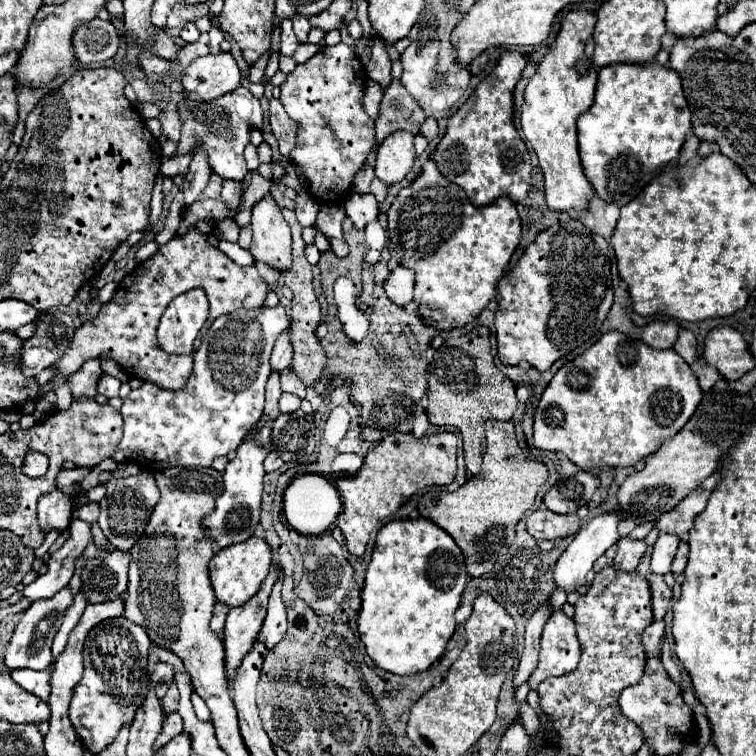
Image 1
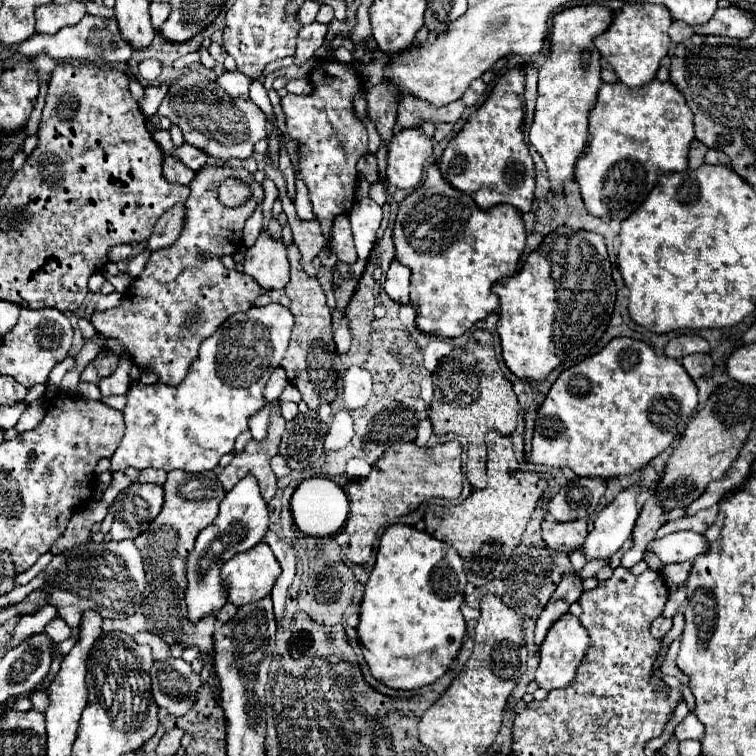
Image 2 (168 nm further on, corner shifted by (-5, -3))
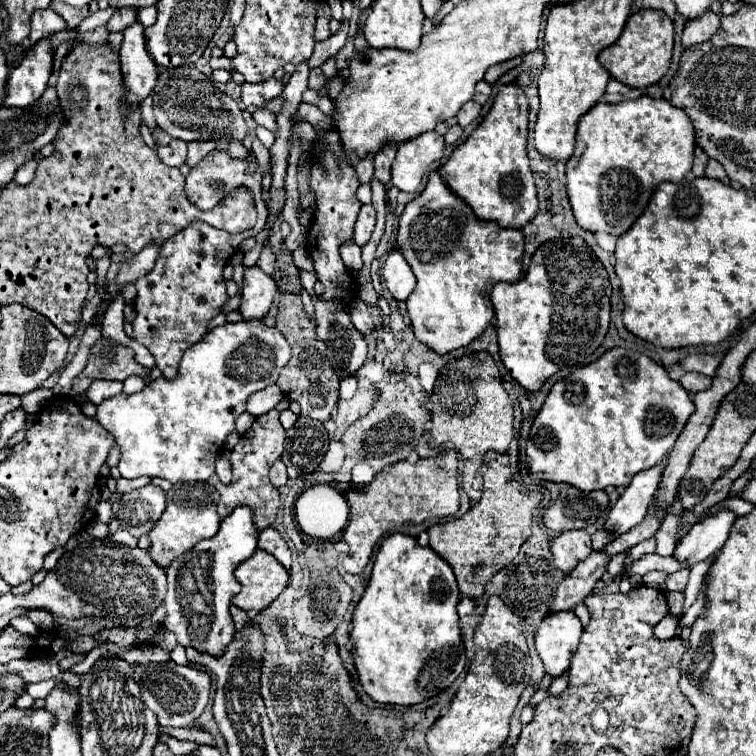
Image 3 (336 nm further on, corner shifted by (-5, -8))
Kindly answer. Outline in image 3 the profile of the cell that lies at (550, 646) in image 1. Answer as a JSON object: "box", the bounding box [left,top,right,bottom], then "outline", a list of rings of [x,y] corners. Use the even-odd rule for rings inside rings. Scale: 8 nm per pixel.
{"box":[534,610,582,678],"outline":[[[574,610],[548,614],[540,622],[534,634],[534,642],[536,642],[536,652],[542,658],[548,674],[556,678],[568,670],[570,658],[578,648],[580,634],[582,634],[582,624],[576,618]]]}

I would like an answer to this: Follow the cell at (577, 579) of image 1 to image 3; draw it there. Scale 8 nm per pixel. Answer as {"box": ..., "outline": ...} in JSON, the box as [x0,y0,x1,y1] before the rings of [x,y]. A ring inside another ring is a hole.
{"box":[604,464,664,536],"outline":[[[658,464],[654,468],[648,468],[640,474],[636,474],[632,478],[630,486],[626,488],[626,492],[618,498],[618,502],[610,510],[610,516],[608,516],[604,528],[610,530],[612,534],[620,536],[620,534],[626,534],[628,530],[632,530],[634,526],[638,526],[648,514],[648,508],[658,490],[662,472],[664,472],[664,466]]]}

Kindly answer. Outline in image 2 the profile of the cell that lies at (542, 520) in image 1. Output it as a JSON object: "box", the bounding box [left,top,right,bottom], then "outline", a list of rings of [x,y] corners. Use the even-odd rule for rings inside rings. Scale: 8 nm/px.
{"box":[542,521,588,553],"outline":[[[542,521],[542,539],[550,549],[558,549],[562,553],[570,553],[584,543],[588,531],[586,521],[572,521],[572,523],[558,523],[558,521]]]}

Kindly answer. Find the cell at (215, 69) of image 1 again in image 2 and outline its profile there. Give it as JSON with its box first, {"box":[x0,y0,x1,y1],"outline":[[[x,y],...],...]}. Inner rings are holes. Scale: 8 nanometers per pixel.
{"box":[216,71,250,99],"outline":[[[224,71],[222,75],[216,77],[216,85],[220,85],[228,95],[232,97],[242,97],[248,99],[248,81],[250,77],[242,75],[240,71]]]}

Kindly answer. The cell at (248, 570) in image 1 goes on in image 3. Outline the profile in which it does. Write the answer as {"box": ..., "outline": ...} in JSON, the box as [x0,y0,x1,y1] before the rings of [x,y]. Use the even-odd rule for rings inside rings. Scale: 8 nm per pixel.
{"box":[232,550,290,612],"outline":[[[256,550],[248,560],[244,560],[238,568],[236,568],[236,578],[242,584],[242,592],[236,594],[232,598],[232,604],[246,610],[246,612],[262,612],[264,608],[268,608],[290,584],[290,574],[282,564],[276,564],[274,556],[268,556],[268,552],[264,550]]]}

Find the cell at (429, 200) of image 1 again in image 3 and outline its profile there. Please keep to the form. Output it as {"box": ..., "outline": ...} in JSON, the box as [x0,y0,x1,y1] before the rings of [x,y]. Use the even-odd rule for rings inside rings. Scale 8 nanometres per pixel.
{"box":[396,172,524,354],"outline":[[[430,172],[424,192],[406,204],[400,216],[396,248],[404,254],[416,276],[416,288],[406,300],[412,330],[416,338],[436,354],[448,354],[476,340],[494,318],[490,302],[492,286],[498,282],[516,282],[522,276],[524,234],[520,230],[500,228],[494,222],[476,220],[472,208],[444,184],[438,172]]]}

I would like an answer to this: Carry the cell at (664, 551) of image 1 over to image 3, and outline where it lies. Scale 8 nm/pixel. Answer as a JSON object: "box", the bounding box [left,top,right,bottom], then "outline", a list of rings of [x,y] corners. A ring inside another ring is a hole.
{"box":[674,508,736,566],"outline":[[[722,508],[712,516],[706,516],[680,540],[674,552],[674,558],[692,566],[696,562],[706,560],[708,556],[718,554],[724,542],[728,540],[734,520],[736,520],[736,514],[726,508]]]}

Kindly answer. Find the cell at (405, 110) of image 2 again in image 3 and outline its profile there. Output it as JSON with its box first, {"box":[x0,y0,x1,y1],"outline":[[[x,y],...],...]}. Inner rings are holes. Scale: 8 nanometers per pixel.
{"box":[458,100,482,128],"outline":[[[476,100],[466,102],[466,104],[460,108],[460,112],[458,112],[458,124],[460,124],[462,128],[466,128],[472,120],[476,120],[476,118],[478,118],[480,110],[482,110],[482,106],[480,106]]]}

